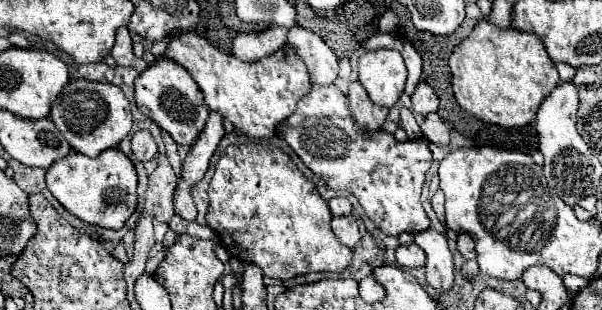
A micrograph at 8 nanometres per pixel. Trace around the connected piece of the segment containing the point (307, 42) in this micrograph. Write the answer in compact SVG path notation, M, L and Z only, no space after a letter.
M294 25L288 29L286 43L304 61L314 85L332 85L338 77L338 59L332 49L312 31Z

